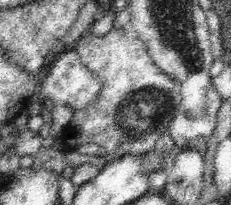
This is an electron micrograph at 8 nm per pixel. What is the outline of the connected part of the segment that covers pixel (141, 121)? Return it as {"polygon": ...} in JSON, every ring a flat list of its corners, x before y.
{"polygon":[[131,24,113,27,105,36,95,36,87,29,73,50,79,55,79,61,101,81,101,92,93,104,74,111,72,119,61,133,61,144,66,150,77,149,84,144,98,144,105,148,107,155,117,159,125,154,144,156,146,152,151,152,155,142,167,131,180,104,180,87,177,82,152,61,144,42,141,42]]}

